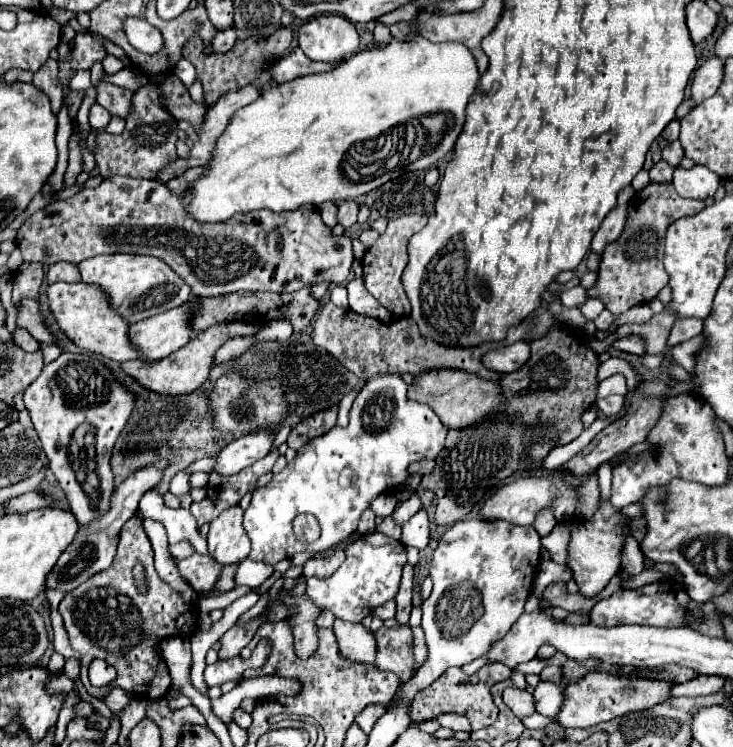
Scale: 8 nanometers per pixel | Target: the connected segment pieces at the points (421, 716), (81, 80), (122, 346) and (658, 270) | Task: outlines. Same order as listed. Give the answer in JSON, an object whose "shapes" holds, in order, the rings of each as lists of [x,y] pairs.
{"shapes":[[[[493,663],[493,665],[485,665],[483,669],[479,669],[475,675],[465,675],[461,667],[451,667],[449,671],[445,671],[445,675],[441,675],[441,679],[437,679],[435,683],[431,683],[427,689],[419,691],[409,707],[409,717],[411,723],[421,723],[427,719],[437,717],[439,713],[459,713],[469,717],[473,731],[489,727],[497,721],[497,713],[499,709],[495,707],[493,699],[491,699],[491,685],[495,685],[497,681],[509,679],[511,669],[501,665],[501,663]]],[[[79,71],[73,79],[71,79],[71,87],[79,89],[79,91],[87,91],[91,87],[91,79],[89,79],[89,71]]],[[[53,283],[47,289],[47,305],[53,313],[57,327],[83,351],[103,355],[117,363],[137,357],[137,351],[129,347],[129,325],[121,323],[109,307],[105,307],[105,297],[95,287],[85,287],[85,283]]],[[[651,183],[643,191],[635,193],[629,201],[627,223],[621,237],[609,243],[601,255],[599,275],[587,297],[601,299],[613,315],[621,315],[635,305],[649,303],[669,281],[669,275],[663,269],[663,249],[665,249],[665,231],[669,223],[695,215],[703,211],[705,203],[695,199],[683,199],[673,191],[671,183]]]]}

